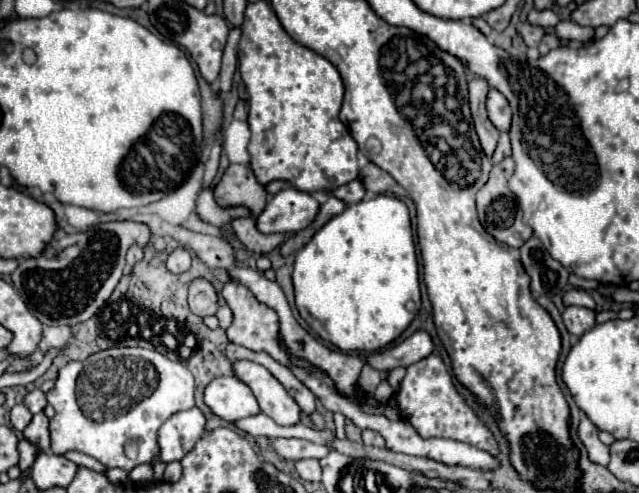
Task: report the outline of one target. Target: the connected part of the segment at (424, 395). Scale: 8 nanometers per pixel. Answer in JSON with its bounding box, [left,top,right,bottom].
[396,356,498,454]

